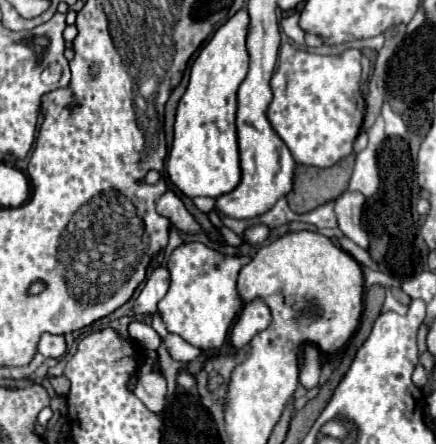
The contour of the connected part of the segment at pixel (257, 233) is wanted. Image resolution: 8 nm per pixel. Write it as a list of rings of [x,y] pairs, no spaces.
[[[254,225],[254,227],[250,227],[250,229],[246,229],[246,241],[250,241],[250,243],[256,243],[256,245],[262,245],[266,239],[268,239],[268,235],[270,235],[270,229],[266,227],[266,225]]]

